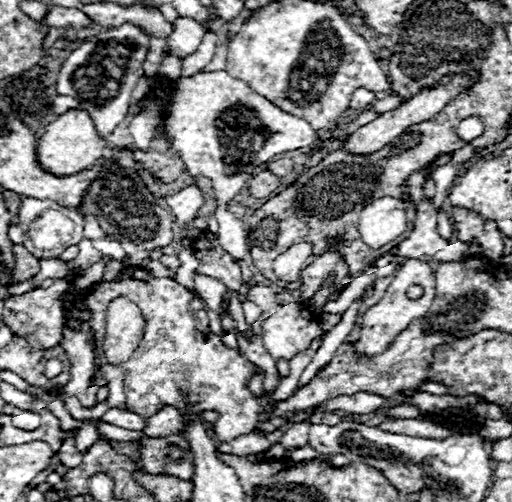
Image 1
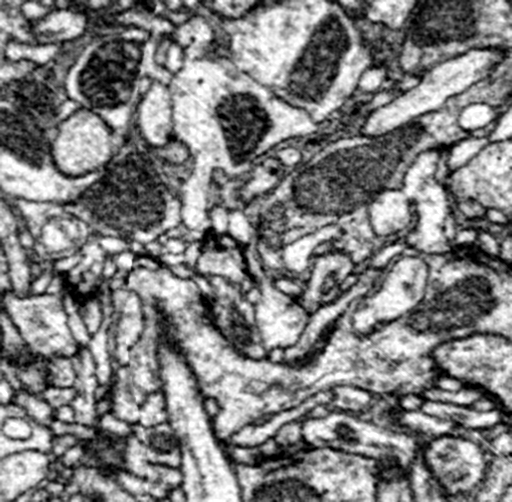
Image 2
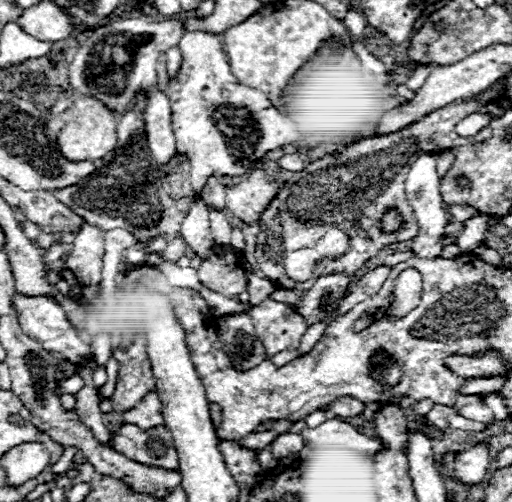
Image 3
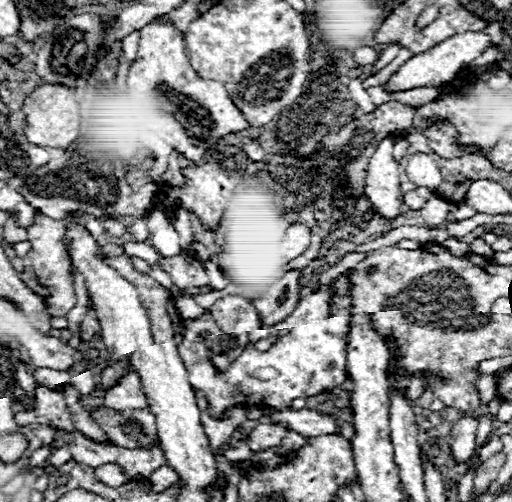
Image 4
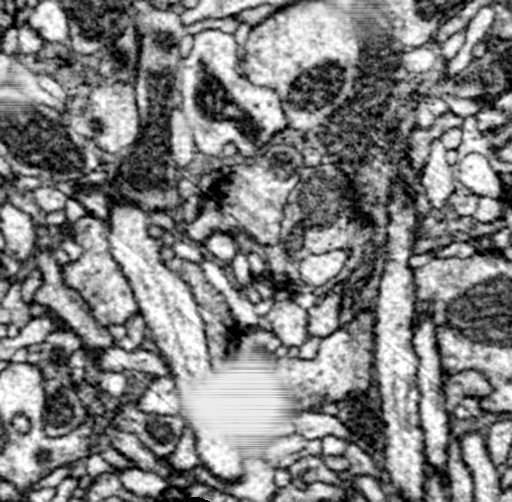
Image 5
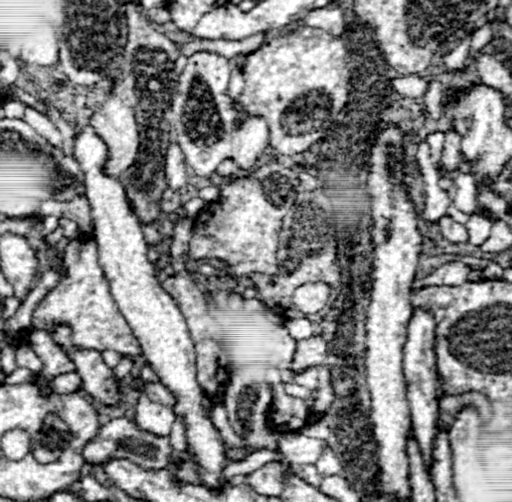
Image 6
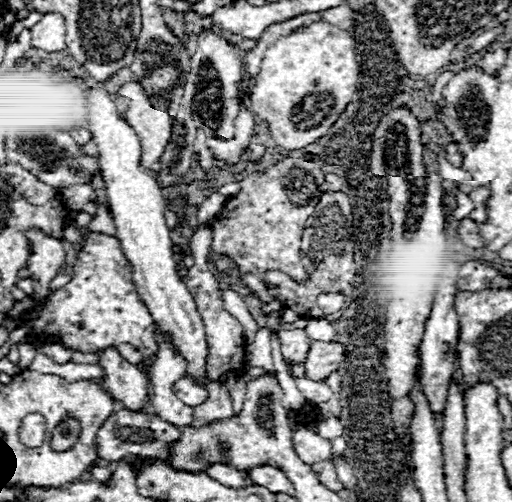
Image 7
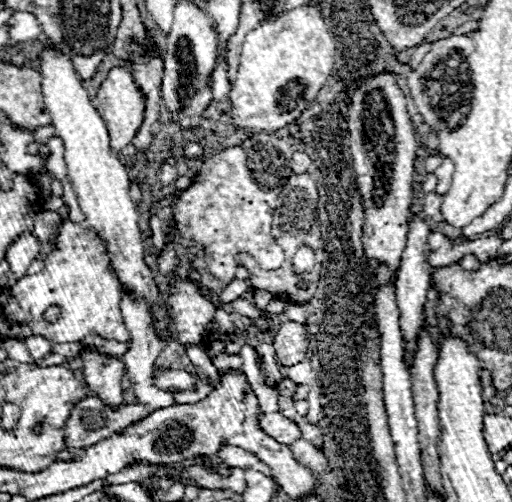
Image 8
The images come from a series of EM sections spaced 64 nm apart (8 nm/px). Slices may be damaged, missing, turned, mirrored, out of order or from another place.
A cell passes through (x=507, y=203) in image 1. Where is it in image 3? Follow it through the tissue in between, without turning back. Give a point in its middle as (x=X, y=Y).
(x=499, y=169)

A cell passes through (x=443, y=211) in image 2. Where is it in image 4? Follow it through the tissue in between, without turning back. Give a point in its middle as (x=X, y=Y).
(x=383, y=187)

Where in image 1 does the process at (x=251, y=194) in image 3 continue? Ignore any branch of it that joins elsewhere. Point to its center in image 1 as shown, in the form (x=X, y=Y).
(x=264, y=185)

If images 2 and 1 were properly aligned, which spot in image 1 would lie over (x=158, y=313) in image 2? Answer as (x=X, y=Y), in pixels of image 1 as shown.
(x=151, y=323)

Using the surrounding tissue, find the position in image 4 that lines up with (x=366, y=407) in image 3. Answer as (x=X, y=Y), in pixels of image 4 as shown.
(x=349, y=393)

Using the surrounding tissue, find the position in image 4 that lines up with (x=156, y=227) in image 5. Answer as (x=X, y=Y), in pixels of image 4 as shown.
(x=101, y=222)

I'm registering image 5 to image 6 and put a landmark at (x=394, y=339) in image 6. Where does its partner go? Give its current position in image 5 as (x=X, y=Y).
(x=401, y=314)

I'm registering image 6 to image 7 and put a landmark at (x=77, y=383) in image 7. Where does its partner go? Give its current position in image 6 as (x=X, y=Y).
(x=60, y=392)

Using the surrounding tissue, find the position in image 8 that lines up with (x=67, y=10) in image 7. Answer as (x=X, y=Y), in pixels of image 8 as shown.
(x=45, y=1)

